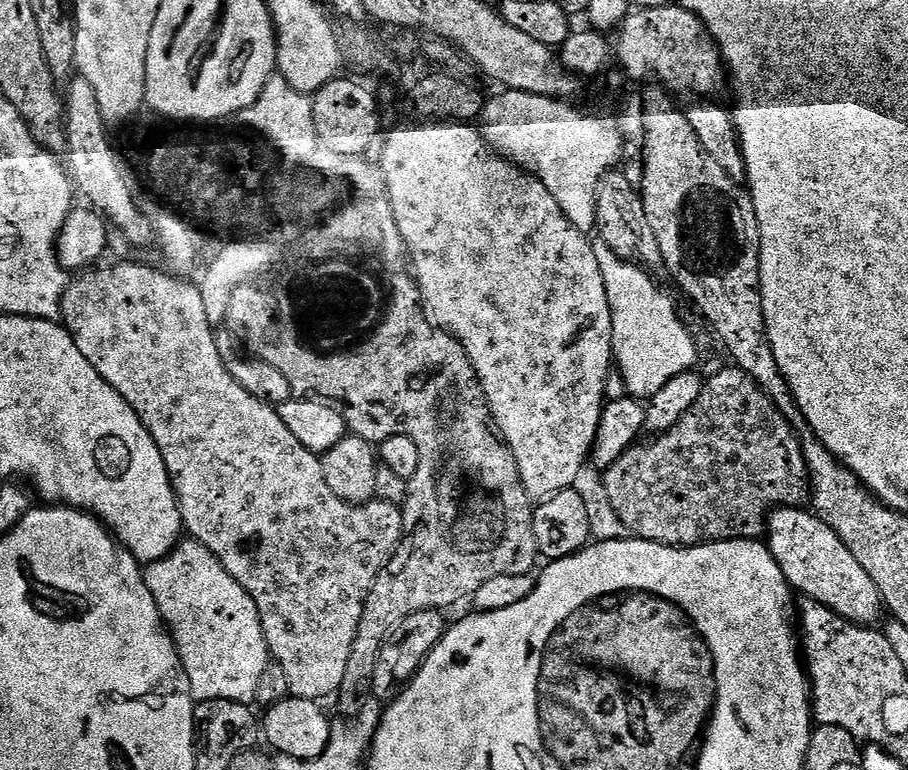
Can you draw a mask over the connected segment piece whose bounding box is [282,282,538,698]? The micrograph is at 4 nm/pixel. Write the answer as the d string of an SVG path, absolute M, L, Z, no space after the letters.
M407 282L404 286L391 289L392 305L388 308L388 313L384 316L384 321L376 328L376 333L369 338L365 344L357 346L353 352L337 351L335 356L316 356L316 368L284 368L282 374L286 374L286 380L290 382L293 397L302 400L313 400L322 402L322 406L330 406L330 410L338 410L342 418L348 423L348 431L353 436L360 436L363 440L368 440L372 445L379 445L380 441L386 438L414 438L418 445L418 474L407 485L408 501L402 504L404 513L404 527L406 529L400 547L397 548L395 556L387 566L387 569L380 574L379 580L372 593L368 595L368 604L364 607L364 617L360 623L360 629L354 642L354 650L350 650L350 666L346 666L346 678L342 688L349 693L349 697L356 698L361 695L371 685L374 678L374 670L378 666L378 658L382 650L388 645L389 638L396 633L410 618L410 614L418 614L422 610L448 610L451 604L456 604L459 600L475 597L477 590L486 586L490 578L502 578L502 574L522 574L529 575L538 561L538 542L534 538L534 502L526 494L526 486L522 486L522 474L518 470L518 462L514 454L504 443L496 426L492 422L490 406L486 402L486 394L480 385L478 374L466 354L466 350L452 337L451 332L444 332L440 328L435 328L426 318L424 313L424 303L420 297L420 290L415 283Z

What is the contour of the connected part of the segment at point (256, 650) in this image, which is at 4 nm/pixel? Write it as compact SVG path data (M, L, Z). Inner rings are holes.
M191 538L181 541L166 558L147 565L144 581L148 583L150 594L154 594L164 626L180 651L180 661L190 678L193 697L197 701L252 702L264 680L264 671L270 665L270 653L260 610L251 594L230 575L209 548Z

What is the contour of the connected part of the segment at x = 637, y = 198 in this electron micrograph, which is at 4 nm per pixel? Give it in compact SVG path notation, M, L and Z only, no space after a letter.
M616 170L609 172L600 184L595 231L618 258L640 265L645 270L663 269L662 250L658 246L658 238L654 238L650 218L646 218L641 189L637 185L635 188L626 177L619 176L618 173Z

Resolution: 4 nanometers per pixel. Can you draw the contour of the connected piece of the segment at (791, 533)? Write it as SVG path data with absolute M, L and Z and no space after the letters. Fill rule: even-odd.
M778 508L768 517L766 543L774 562L784 572L790 587L801 597L816 600L842 618L865 626L875 625L882 601L874 578L862 570L858 558L846 550L846 542L811 510Z

